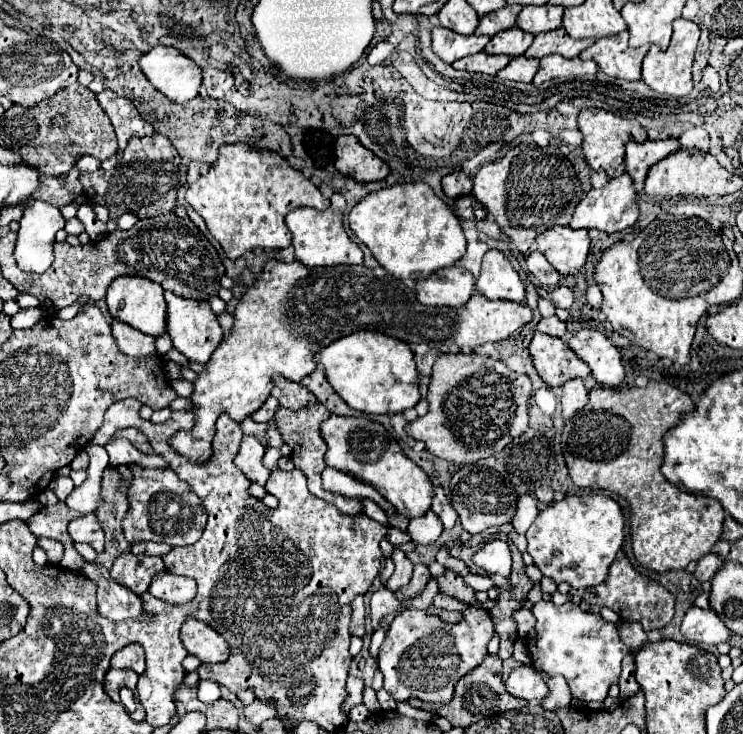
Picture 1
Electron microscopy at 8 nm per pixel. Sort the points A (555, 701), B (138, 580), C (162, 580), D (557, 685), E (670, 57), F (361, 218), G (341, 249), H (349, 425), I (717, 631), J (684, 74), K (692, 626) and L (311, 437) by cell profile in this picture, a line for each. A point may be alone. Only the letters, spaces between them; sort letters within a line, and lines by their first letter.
A D
B
C
E J
F
G
H
I K
L

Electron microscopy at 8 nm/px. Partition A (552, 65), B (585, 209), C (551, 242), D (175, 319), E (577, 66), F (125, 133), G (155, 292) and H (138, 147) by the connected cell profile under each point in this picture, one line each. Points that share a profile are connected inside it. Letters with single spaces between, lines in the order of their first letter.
A E
B
C
D
F
G
H

